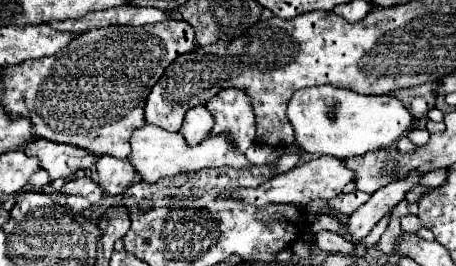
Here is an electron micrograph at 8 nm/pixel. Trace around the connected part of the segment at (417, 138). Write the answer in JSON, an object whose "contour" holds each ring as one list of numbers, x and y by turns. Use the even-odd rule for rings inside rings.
{"contour":[[421,126,421,128,413,128,413,130,409,130,407,132,407,138,415,144,415,146,421,146,421,144,425,144,425,140,429,140,429,132]]}

